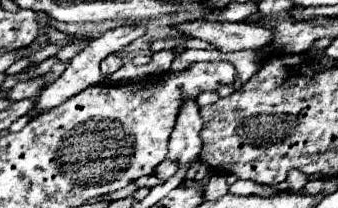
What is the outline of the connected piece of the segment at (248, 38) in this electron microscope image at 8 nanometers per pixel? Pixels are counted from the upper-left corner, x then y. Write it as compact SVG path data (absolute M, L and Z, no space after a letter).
M180 22L176 30L210 42L220 52L236 50L260 50L274 42L274 32L264 26L252 26L248 22Z

